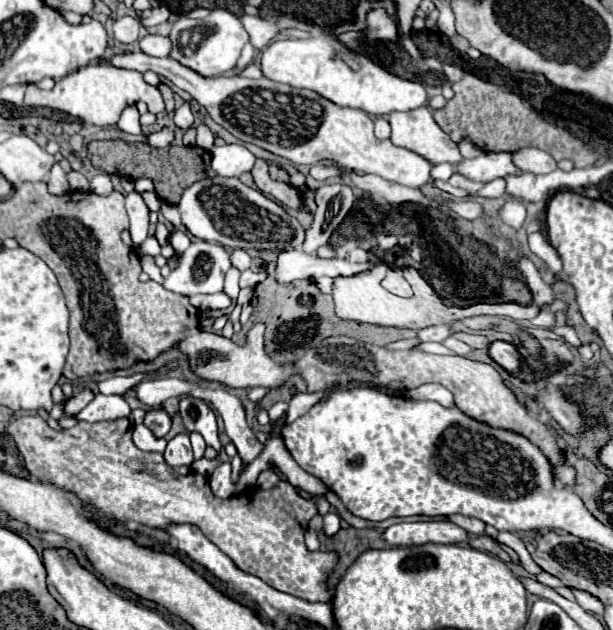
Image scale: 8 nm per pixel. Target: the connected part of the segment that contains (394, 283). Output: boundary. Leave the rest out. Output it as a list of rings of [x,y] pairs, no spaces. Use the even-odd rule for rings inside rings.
[[[395,269],[393,273],[387,273],[387,277],[383,279],[383,287],[389,289],[391,293],[399,295],[399,297],[411,297],[413,295],[413,289],[405,281],[405,277],[401,275],[401,269]]]

